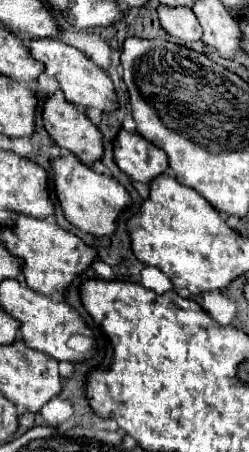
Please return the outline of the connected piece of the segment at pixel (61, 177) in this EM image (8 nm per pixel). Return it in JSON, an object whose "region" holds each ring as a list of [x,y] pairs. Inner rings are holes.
{"region":[[[74,154],[52,160],[52,168],[54,168],[56,196],[58,196],[58,202],[62,204],[66,220],[78,230],[88,232],[92,236],[114,234],[118,216],[132,206],[132,198],[126,192],[126,188],[112,176],[96,174],[90,166],[84,166],[80,160],[76,160]]]}

